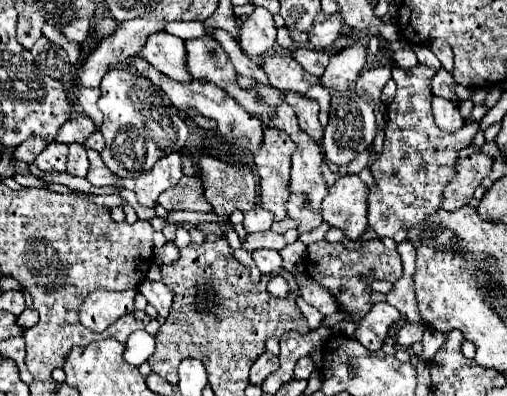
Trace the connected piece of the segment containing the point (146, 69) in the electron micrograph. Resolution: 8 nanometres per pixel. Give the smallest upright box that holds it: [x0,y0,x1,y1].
[134,59,262,151]

